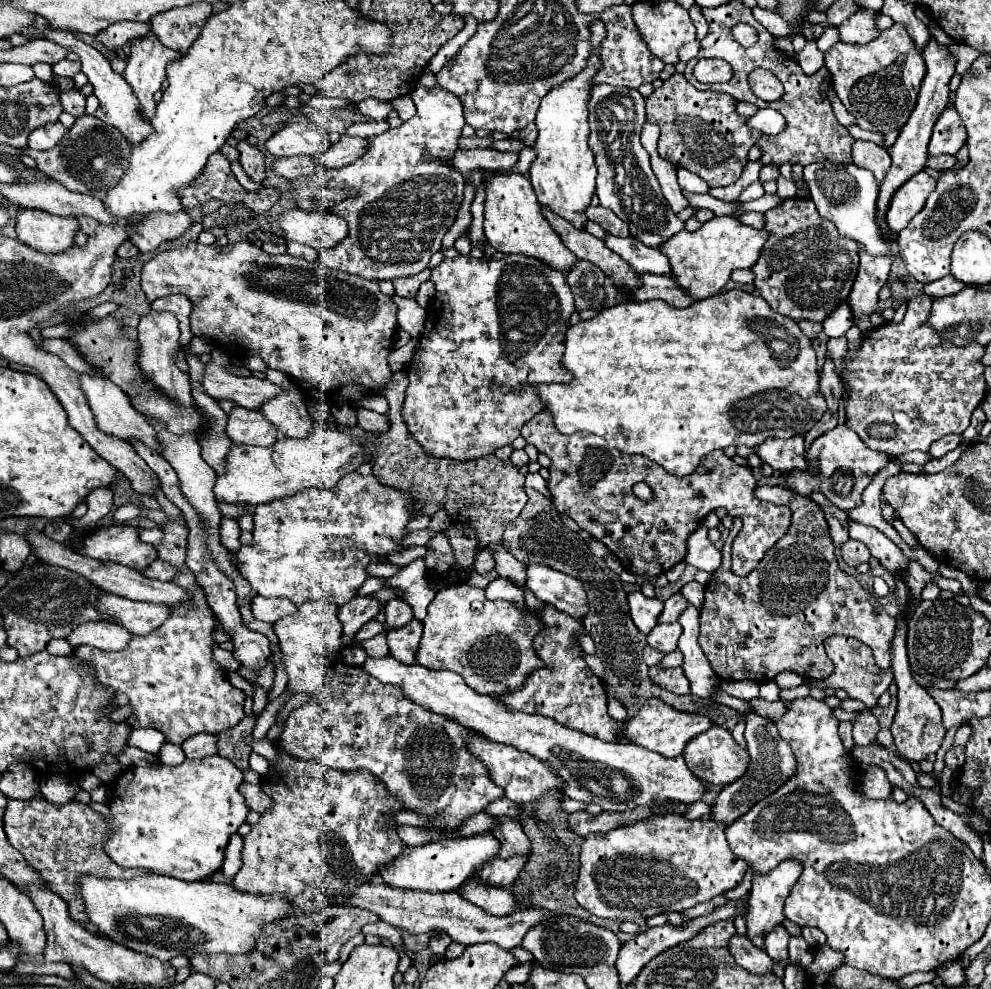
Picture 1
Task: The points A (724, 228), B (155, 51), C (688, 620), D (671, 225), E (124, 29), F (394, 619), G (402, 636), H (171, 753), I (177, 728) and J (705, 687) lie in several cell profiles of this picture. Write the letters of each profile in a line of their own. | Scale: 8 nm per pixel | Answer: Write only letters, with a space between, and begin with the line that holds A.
A
B
C J
D
E
F
G
H
I

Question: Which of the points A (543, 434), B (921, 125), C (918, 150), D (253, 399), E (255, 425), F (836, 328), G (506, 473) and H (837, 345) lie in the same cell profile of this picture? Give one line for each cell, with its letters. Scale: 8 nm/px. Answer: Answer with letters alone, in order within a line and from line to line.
A
B C
D
E
F
G
H

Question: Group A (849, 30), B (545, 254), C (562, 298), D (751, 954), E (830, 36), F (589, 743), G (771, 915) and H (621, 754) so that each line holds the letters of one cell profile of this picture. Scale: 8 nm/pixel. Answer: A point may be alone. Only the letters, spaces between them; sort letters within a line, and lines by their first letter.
A
B
C
D
E
F H
G

